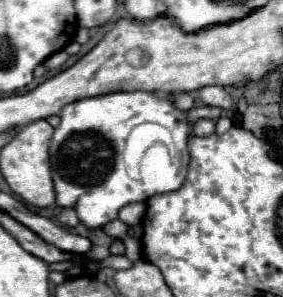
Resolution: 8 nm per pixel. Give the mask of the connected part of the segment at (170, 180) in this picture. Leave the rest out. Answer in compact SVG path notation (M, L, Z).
M120 91L80 99L66 105L60 119L62 121L56 127L50 143L56 205L76 209L78 219L90 229L98 229L114 221L118 217L118 211L128 203L146 201L152 195L180 189L186 179L186 169L190 161L186 147L190 137L190 123L184 111L176 109L168 99L156 97L156 93Z

